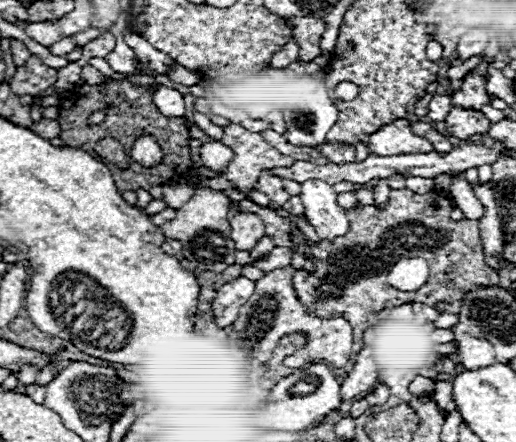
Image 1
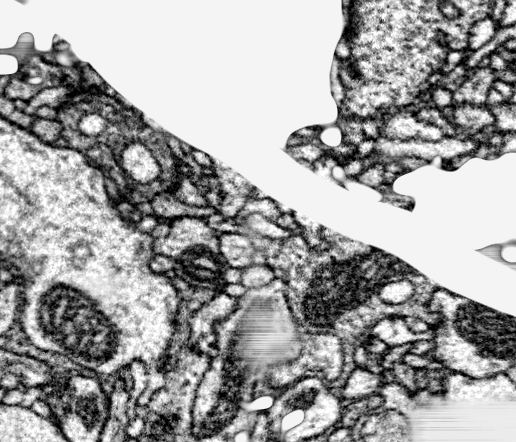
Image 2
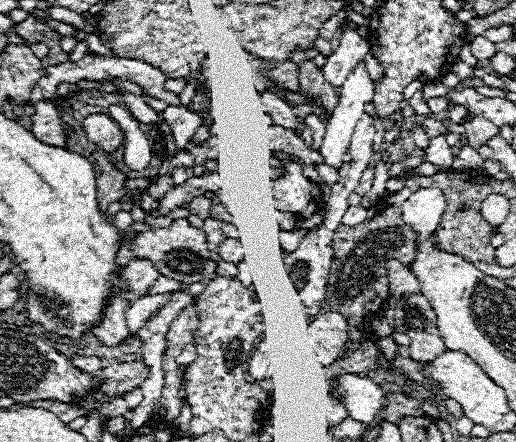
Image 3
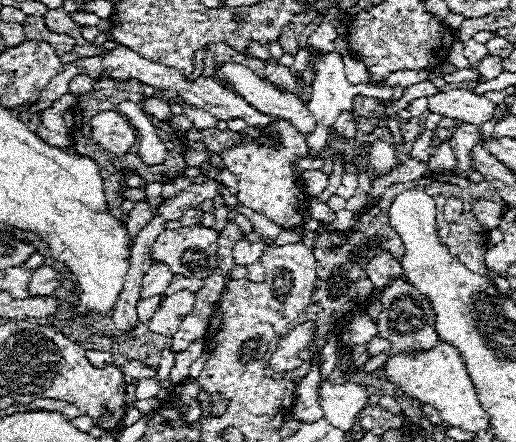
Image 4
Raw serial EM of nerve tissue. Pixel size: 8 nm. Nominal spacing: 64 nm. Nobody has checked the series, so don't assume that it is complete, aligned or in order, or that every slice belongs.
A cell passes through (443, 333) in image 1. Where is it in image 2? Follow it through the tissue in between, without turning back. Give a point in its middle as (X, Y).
(422, 348)

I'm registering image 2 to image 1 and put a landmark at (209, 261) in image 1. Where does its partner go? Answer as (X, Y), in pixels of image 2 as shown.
(201, 274)

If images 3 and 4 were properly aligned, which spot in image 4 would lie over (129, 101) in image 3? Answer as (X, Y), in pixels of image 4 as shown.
(142, 99)

